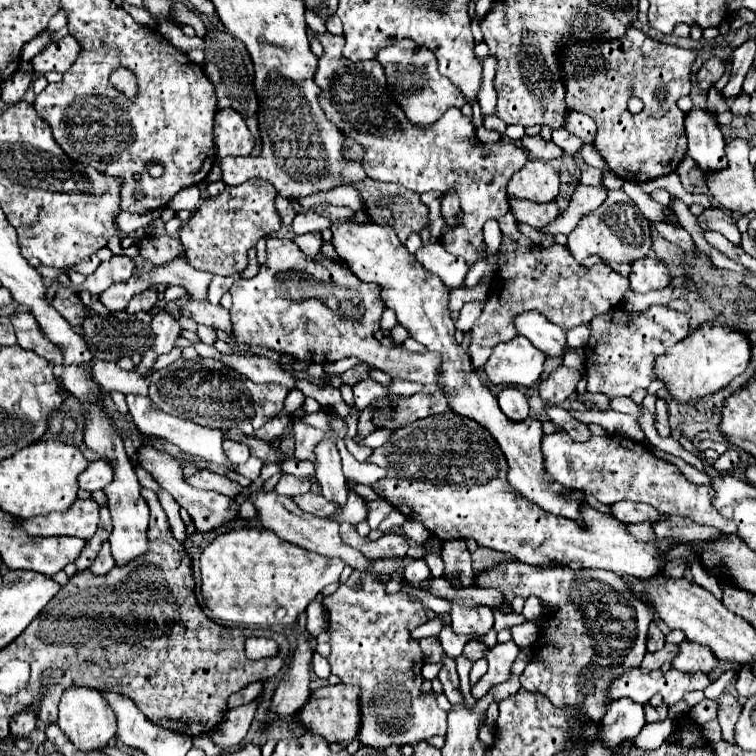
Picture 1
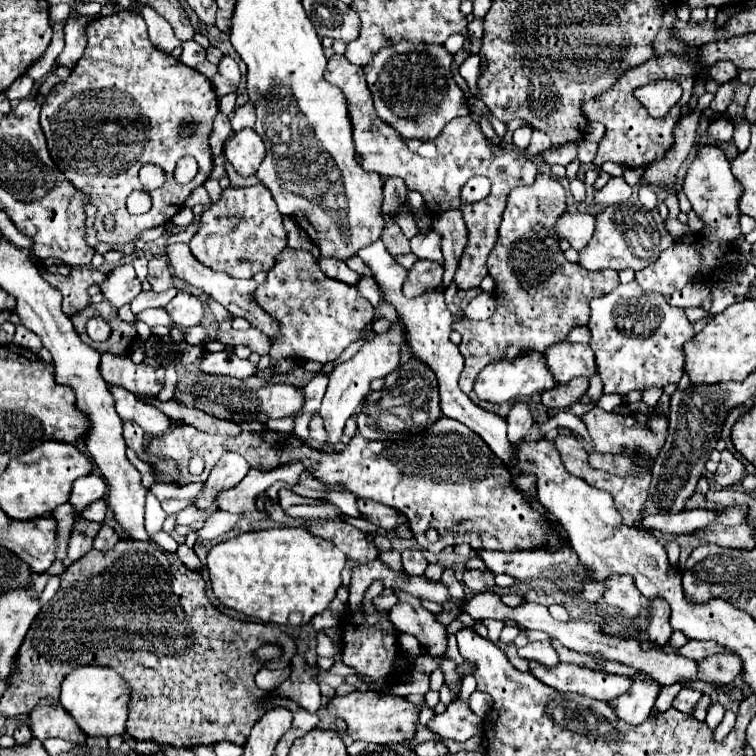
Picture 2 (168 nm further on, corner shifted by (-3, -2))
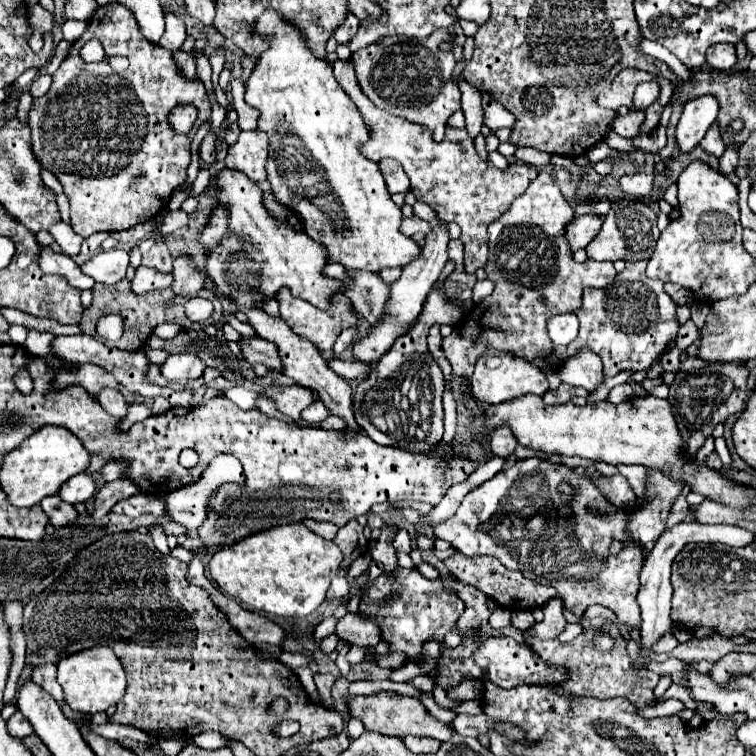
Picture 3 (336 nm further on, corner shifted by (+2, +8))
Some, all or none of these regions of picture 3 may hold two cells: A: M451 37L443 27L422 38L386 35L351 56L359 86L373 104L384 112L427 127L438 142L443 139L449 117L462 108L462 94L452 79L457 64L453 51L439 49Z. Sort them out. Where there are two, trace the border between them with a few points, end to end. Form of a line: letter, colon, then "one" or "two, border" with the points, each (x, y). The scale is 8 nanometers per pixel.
A: one

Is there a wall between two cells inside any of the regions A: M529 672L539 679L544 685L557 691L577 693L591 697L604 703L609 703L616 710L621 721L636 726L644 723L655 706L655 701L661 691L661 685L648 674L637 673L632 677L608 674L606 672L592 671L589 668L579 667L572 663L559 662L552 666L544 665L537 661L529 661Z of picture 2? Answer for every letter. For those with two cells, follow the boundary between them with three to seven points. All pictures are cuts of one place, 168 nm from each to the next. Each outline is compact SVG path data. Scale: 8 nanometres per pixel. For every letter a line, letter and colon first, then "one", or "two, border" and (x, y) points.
A: two, border (630, 678), (630, 685), (612, 704)

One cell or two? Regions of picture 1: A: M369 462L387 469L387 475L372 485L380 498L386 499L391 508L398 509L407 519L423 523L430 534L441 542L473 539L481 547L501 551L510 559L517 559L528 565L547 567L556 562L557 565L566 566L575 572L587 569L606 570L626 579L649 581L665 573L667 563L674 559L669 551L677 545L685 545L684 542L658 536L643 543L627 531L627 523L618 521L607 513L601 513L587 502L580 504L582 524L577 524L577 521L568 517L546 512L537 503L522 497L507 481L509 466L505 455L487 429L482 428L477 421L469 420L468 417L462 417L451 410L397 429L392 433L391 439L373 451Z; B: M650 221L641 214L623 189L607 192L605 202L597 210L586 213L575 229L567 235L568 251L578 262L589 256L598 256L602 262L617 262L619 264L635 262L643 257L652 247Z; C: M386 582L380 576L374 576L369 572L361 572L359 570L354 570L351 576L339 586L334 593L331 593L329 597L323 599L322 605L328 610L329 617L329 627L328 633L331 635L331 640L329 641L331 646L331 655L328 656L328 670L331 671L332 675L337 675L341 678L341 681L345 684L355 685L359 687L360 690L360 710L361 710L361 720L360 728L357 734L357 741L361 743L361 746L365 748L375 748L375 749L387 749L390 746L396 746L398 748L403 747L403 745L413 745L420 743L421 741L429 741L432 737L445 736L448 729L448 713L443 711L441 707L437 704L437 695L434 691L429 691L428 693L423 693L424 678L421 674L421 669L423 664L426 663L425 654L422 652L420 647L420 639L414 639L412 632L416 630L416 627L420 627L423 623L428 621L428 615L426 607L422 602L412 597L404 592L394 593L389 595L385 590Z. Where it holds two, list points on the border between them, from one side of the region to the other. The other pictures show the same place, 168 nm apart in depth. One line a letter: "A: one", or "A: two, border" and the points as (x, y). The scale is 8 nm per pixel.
A: one
B: one
C: one

